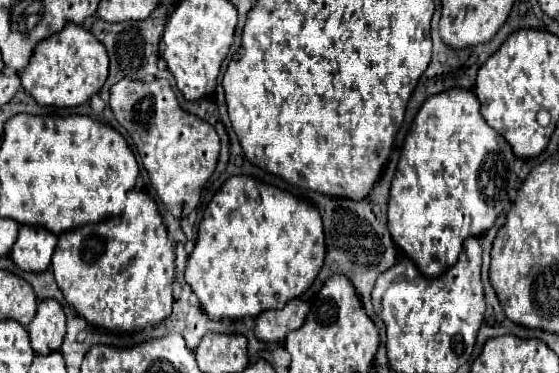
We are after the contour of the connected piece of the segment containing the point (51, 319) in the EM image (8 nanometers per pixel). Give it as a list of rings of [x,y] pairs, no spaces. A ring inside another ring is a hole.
[[[57,300],[39,302],[33,322],[27,326],[31,348],[37,354],[57,352],[65,338],[65,312]]]

